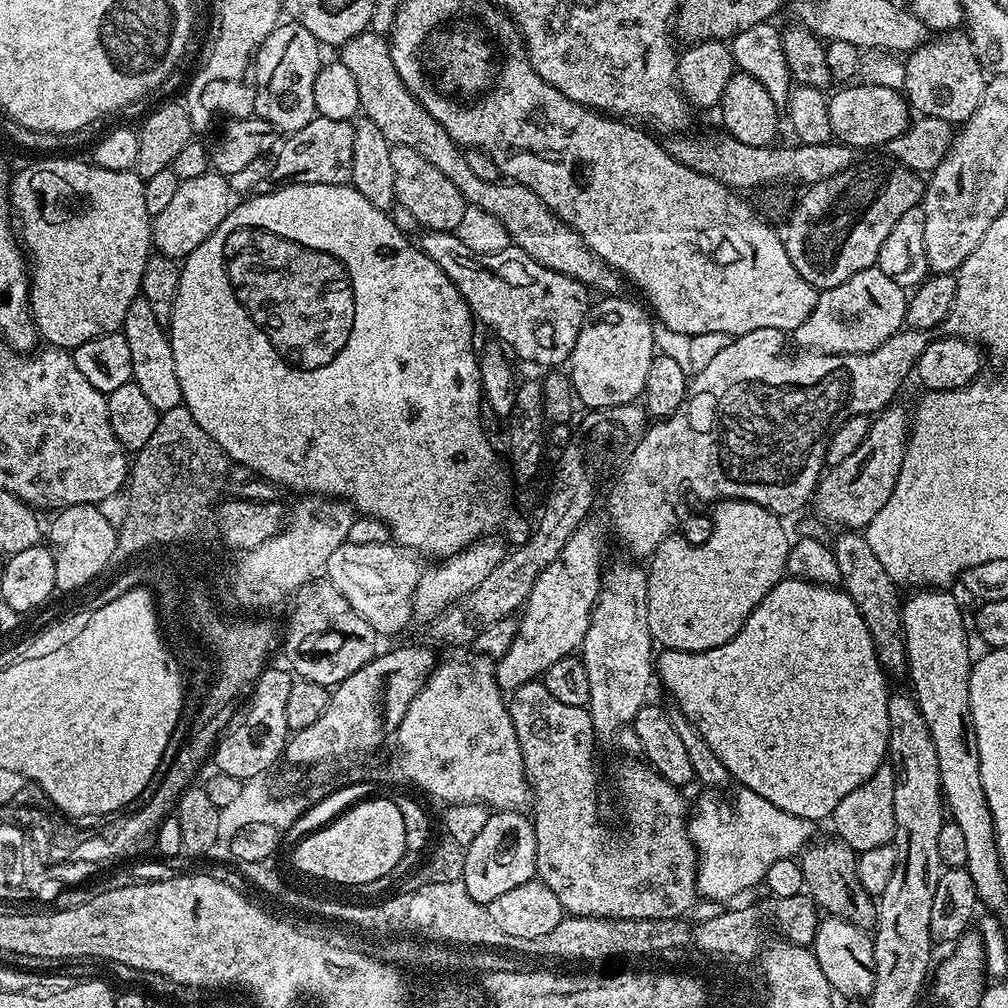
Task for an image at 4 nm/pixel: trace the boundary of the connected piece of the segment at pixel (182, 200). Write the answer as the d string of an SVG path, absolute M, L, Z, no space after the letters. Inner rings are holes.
M209 170L206 174L198 174L198 178L181 180L174 198L162 209L162 214L151 217L152 221L152 247L159 255L168 256L177 262L183 261L202 242L222 226L222 222L228 216L233 207L232 188L229 177L215 170Z

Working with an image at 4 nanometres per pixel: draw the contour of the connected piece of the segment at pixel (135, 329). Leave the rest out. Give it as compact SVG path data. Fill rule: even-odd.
M138 298L130 302L126 309L126 318L122 329L126 343L130 346L130 362L132 363L132 379L146 394L150 406L154 406L159 413L183 405L184 395L182 386L178 382L178 370L174 366L174 354L172 353L172 342L165 325L154 318L154 310L150 310L150 302Z

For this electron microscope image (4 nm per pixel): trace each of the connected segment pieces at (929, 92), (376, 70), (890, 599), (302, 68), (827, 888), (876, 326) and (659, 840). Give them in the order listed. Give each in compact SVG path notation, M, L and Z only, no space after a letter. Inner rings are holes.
M951 30L933 35L927 42L919 44L912 52L907 53L903 63L905 82L902 92L913 113L942 118L947 124L959 126L968 120L974 110L978 110L986 83L986 68L976 57L972 38L967 31Z
M365 30L339 45L338 52L339 63L350 70L358 86L360 112L367 120L374 122L374 126L378 126L382 134L386 134L389 144L410 146L410 150L422 154L422 158L426 158L430 166L438 166L438 170L442 170L442 174L446 174L446 178L450 178L450 182L458 186L458 194L462 194L465 205L480 207L486 214L496 218L505 228L509 241L515 247L526 250L530 258L542 262L542 266L582 282L589 290L596 291L597 288L604 292L600 294L605 297L618 296L625 291L623 288L626 287L626 281L620 272L602 262L602 258L598 258L598 254L594 254L594 250L590 250L586 242L582 242L574 229L548 209L546 202L542 202L542 198L538 198L534 190L515 182L482 182L482 178L474 175L461 146L452 140L450 134L430 116L403 84L395 69L389 41L385 37Z
M845 529L838 532L832 549L835 561L838 562L839 576L843 591L850 596L858 606L867 629L870 630L871 638L888 638L896 632L896 622L901 622L899 598L896 598L896 588L892 584L891 573L885 570L874 550L870 548L867 537L859 531Z
M281 22L256 49L255 115L270 122L284 134L298 134L317 117L314 106L314 78L318 74L322 57L322 45L306 30L306 26L295 22Z
M831 839L813 841L800 854L805 891L823 913L848 920L859 928L871 929L876 923L876 904L857 878L857 855L843 841Z
M879 266L867 268L842 282L842 286L823 289L817 295L810 318L796 328L794 339L800 346L818 352L868 352L905 327L908 298L905 288L894 282L894 278L882 274Z
M539 679L531 680L525 684L519 684L516 687L515 692L510 696L510 715L514 722L514 730L516 731L516 737L520 743L520 749L522 750L522 762L524 763L524 773L528 775L528 783L530 785L530 796L534 801L534 808L536 804L536 816L534 815L534 823L536 825L536 876L546 886L550 886L550 890L554 890L554 895L558 897L558 902L562 902L565 913L569 916L598 916L601 918L607 918L610 920L651 920L653 922L659 922L662 920L678 920L687 917L687 912L691 910L692 903L698 900L698 893L696 891L696 865L698 863L696 859L696 848L692 845L692 839L688 833L688 817L690 815L690 804L684 801L684 792L679 787L671 784L649 766L647 763L640 762L640 764L628 764L620 772L620 804L624 807L624 836L620 836L617 840L611 840L610 837L604 833L604 828L600 825L600 816L596 813L596 743L598 743L598 737L595 732L592 731L592 715L588 713L587 707L579 708L578 706L566 706L566 702L558 702L558 698L554 698L554 694L550 694L550 690L546 690L546 686Z

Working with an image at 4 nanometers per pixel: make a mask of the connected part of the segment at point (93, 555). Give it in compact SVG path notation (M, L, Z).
M75 504L61 508L52 520L52 529L47 529L46 544L52 549L54 578L62 593L76 592L84 588L108 563L113 563L117 542L117 525L108 521L108 516L97 505Z

